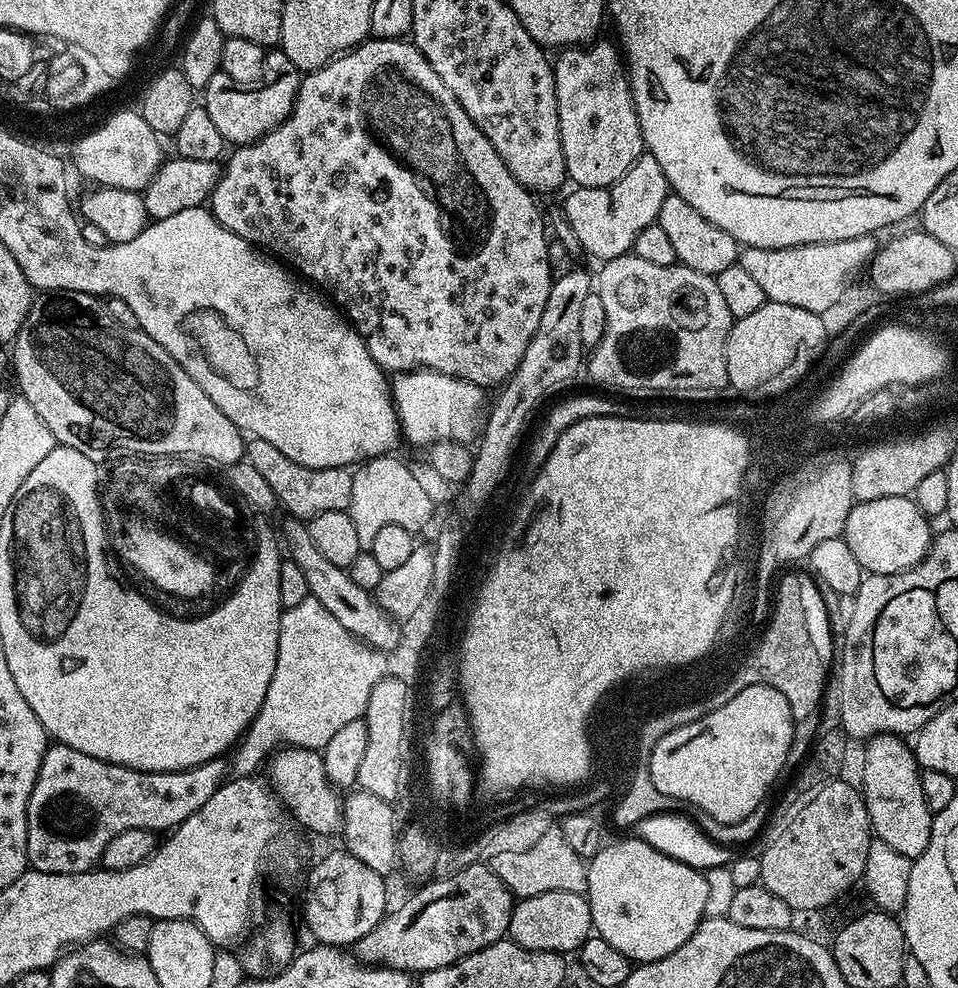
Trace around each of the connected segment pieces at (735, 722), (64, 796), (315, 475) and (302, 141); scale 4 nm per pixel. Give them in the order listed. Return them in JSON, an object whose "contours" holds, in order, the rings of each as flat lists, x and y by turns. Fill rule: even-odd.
{"contours":[[[755,684,742,690,740,694,735,694,730,702,726,702,726,706,718,706,718,710,694,722,678,726,670,730,670,734,663,736,650,754,650,776,662,794,710,814,710,818,718,818,718,822,723,824,742,822,746,814,765,803,764,795,779,778,784,764,789,763,793,735,794,725,786,698,782,698,782,694,774,690,774,686]],[[53,743,42,758,38,782,34,782,34,790,28,803,29,865,35,871,50,874,74,874,95,869,110,838,122,834,122,830,135,828,157,834,179,828,182,822,186,822,186,818,202,810,202,806,206,806,210,798,214,798,228,775,229,765,223,759,211,760,202,766,177,772,139,772,133,768,90,758,90,754,82,754,82,750,74,750,65,744]],[[257,436,251,437,246,444,246,460,266,478,276,495,276,503,288,511,289,517,313,520,318,514,326,514,326,510,347,512,351,506,353,493,353,469,347,468,311,468,294,462,294,458,286,458,282,450,278,450,271,442]],[[369,38,343,56,307,73,300,81,291,114,278,127,254,143,233,147,227,153,210,197,210,211,217,222,226,226,226,230,238,234,238,238,248,244,267,250,311,281,317,289,325,288,320,290,327,293,331,303,363,338,366,350,370,350,370,358,374,358,385,373,399,374,428,368,431,372,441,372,488,390,491,384,500,386,511,379,538,330,546,298,550,298,553,282,547,258,550,236,542,208,540,212,536,200,537,197,520,185,510,170,506,170,506,162,502,162,498,150,490,146,490,138,474,126,470,114,462,110,458,98,454,98,446,82,434,74,434,66,426,62,415,44,404,38]]]}

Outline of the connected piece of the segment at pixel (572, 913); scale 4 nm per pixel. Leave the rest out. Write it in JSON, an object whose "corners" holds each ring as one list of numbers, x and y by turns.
{"corners":[[547,892,517,899,512,905,507,939,526,950,575,953,593,935,587,895,578,892]]}

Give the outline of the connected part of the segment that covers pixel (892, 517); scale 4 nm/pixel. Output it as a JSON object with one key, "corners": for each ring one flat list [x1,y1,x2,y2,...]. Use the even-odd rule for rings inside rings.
{"corners":[[907,496,862,500,853,503,842,539,848,543,865,573,873,576,894,574,914,567,928,553,934,539,934,531,928,523,929,517,921,512,915,499]]}

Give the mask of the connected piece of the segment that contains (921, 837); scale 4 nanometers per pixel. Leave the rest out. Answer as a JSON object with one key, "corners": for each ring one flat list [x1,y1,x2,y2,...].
{"corners":[[874,736,867,741,864,752,864,784,862,795,874,836,886,842,892,850,905,855,910,861,917,860,930,842,933,812,922,798,922,771,916,763,916,754,904,745,899,736]]}

